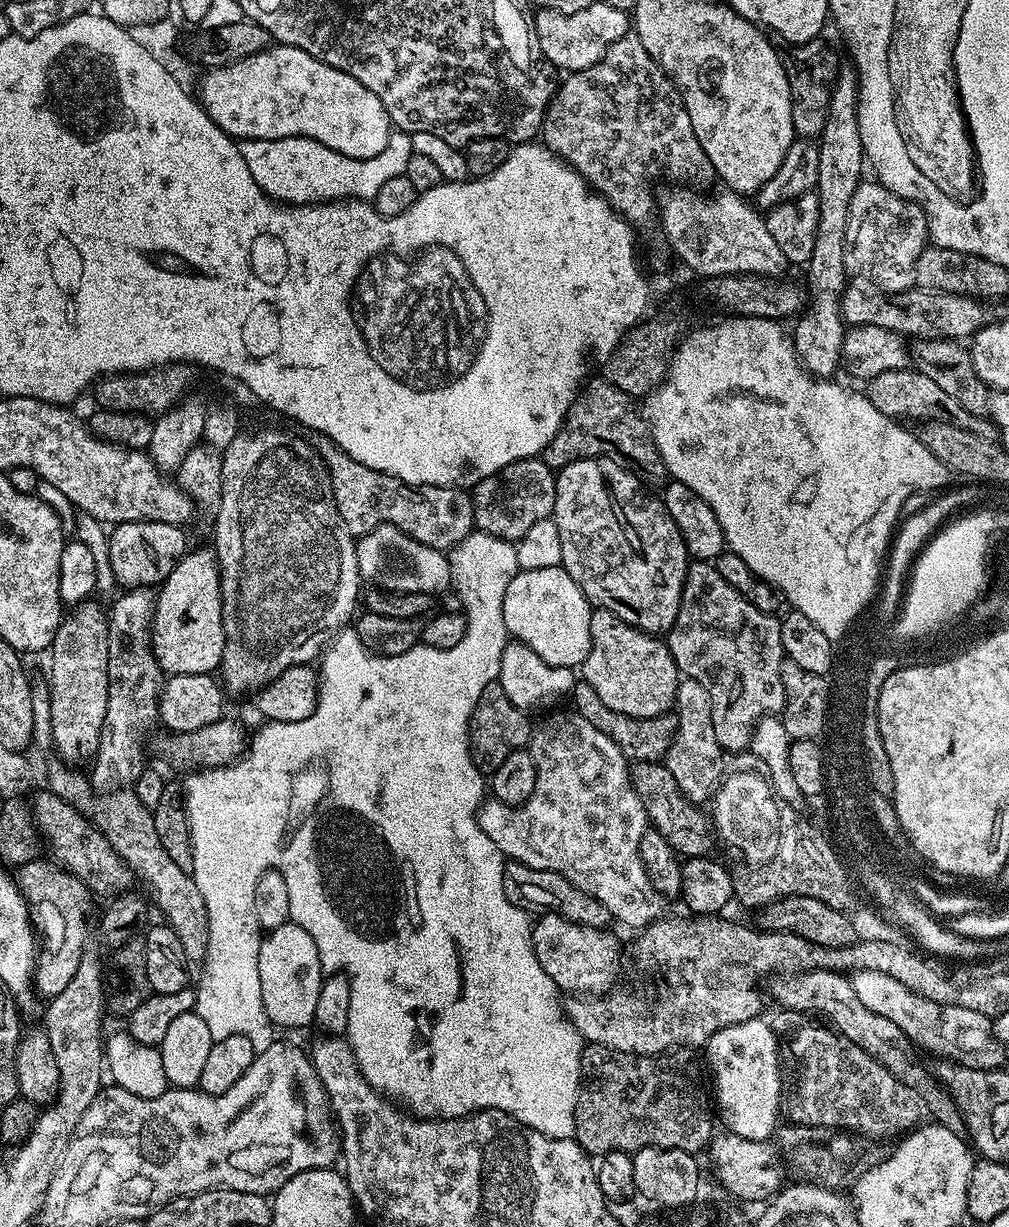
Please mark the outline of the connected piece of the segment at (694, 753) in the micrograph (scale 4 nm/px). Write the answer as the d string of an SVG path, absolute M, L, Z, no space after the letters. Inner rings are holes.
M681 679L676 691L674 714L678 718L678 730L674 742L670 746L666 763L670 774L674 774L674 782L678 782L678 790L691 804L700 806L711 801L713 793L722 779L720 772L720 755L722 749L714 736L713 719L711 718L710 697L706 690L696 681Z

